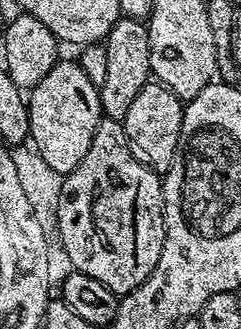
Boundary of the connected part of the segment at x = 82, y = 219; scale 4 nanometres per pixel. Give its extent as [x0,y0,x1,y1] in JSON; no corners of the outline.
[58,117,166,297]

